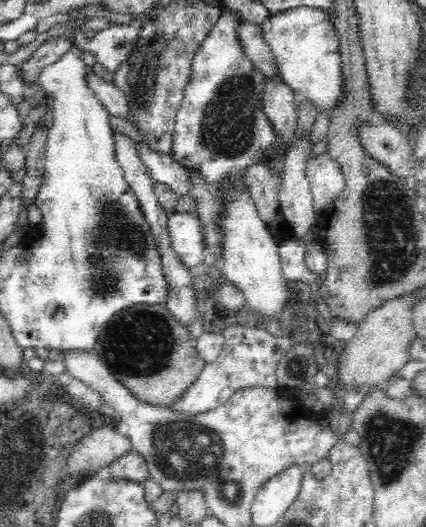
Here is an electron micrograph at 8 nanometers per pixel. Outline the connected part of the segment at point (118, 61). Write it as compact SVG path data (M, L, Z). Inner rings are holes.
M132 21L130 25L110 25L96 33L94 39L84 43L84 53L92 53L96 63L102 65L110 75L114 75L124 61L128 61L134 43L138 41L142 21Z

